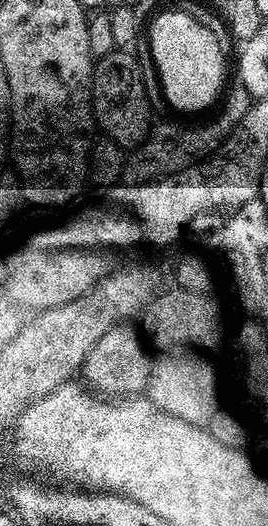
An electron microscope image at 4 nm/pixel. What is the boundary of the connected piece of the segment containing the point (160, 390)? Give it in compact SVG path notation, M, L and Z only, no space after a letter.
M163 354L151 365L151 373L145 389L146 399L151 404L173 418L181 418L181 422L189 422L205 426L209 418L220 407L219 396L215 391L219 388L219 380L215 377L215 368L203 354Z

